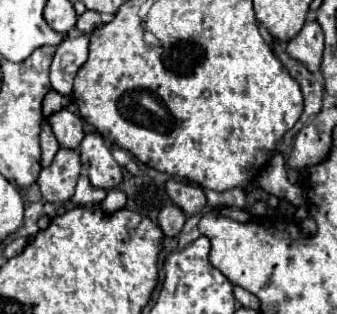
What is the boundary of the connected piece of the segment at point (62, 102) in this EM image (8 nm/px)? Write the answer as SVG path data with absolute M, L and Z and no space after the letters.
M50 90L50 92L46 94L44 102L42 102L42 112L44 112L44 116L48 118L52 112L56 112L56 110L68 106L68 102L70 102L68 98L64 98L62 94L58 94L56 90Z

